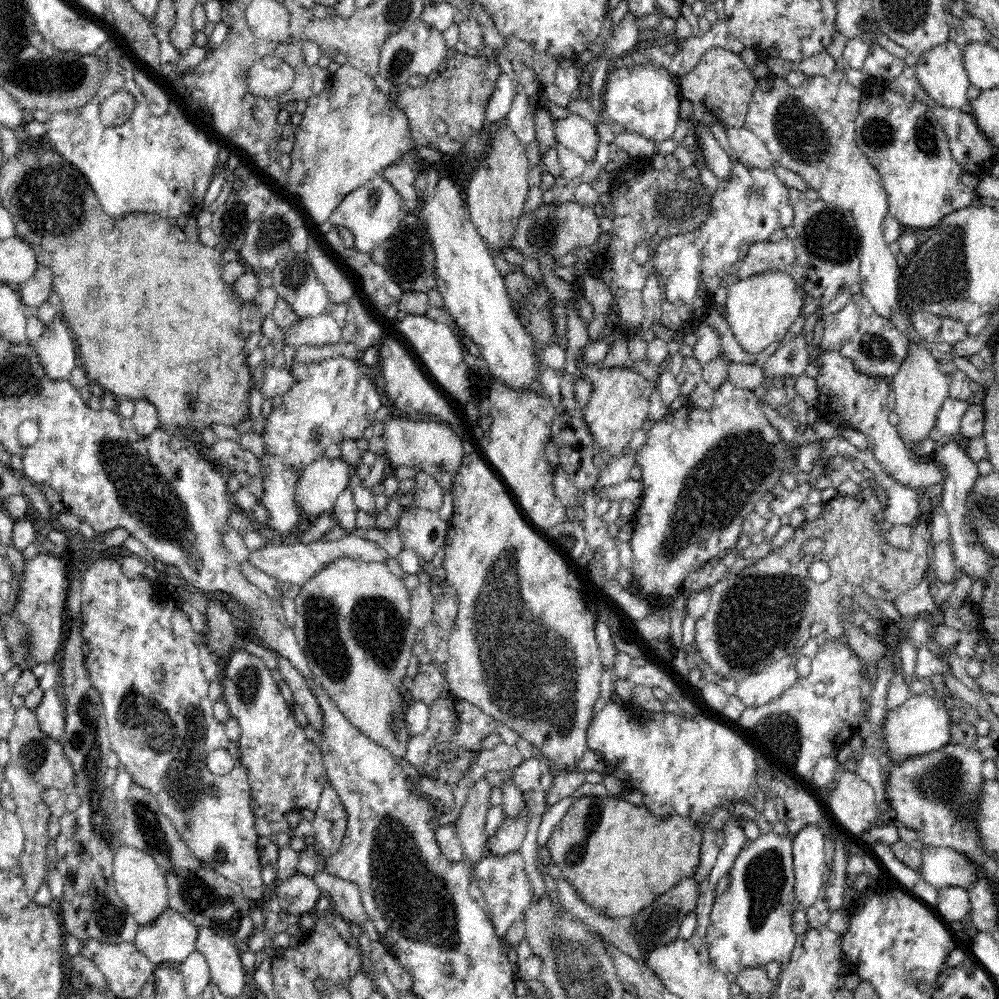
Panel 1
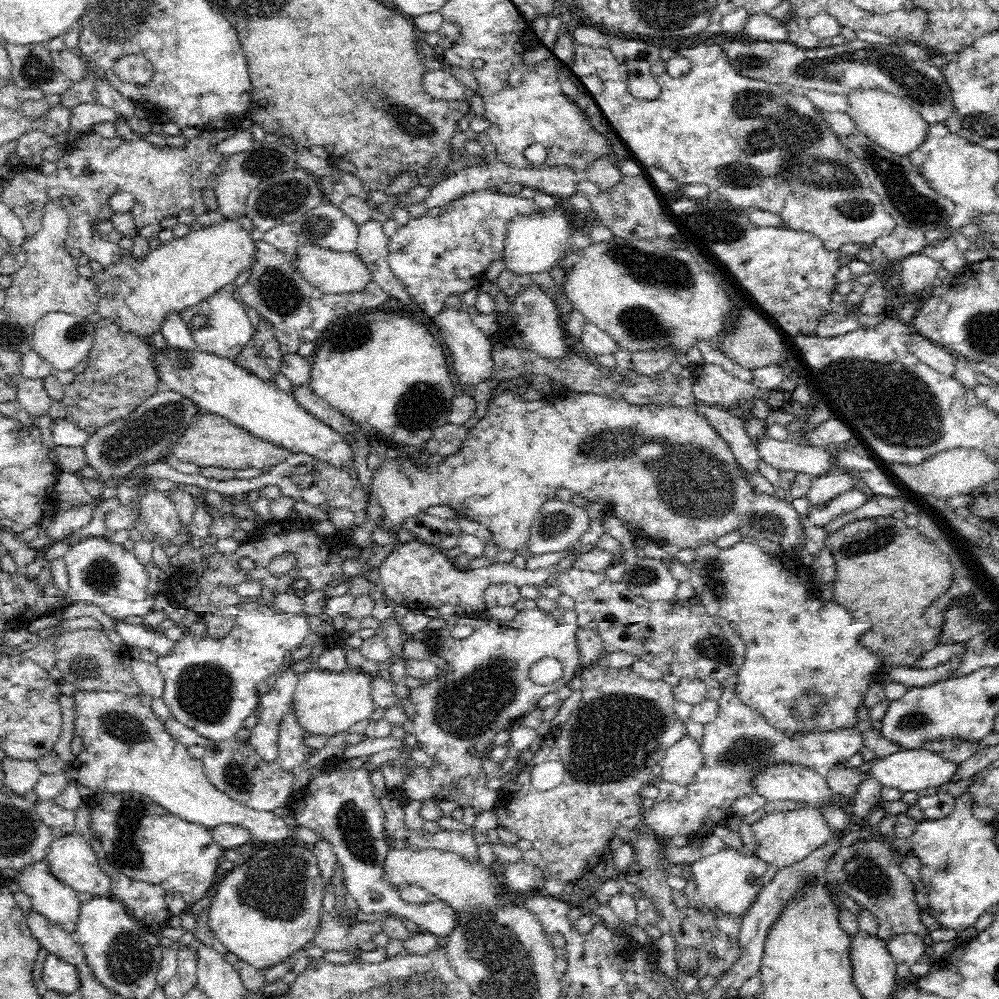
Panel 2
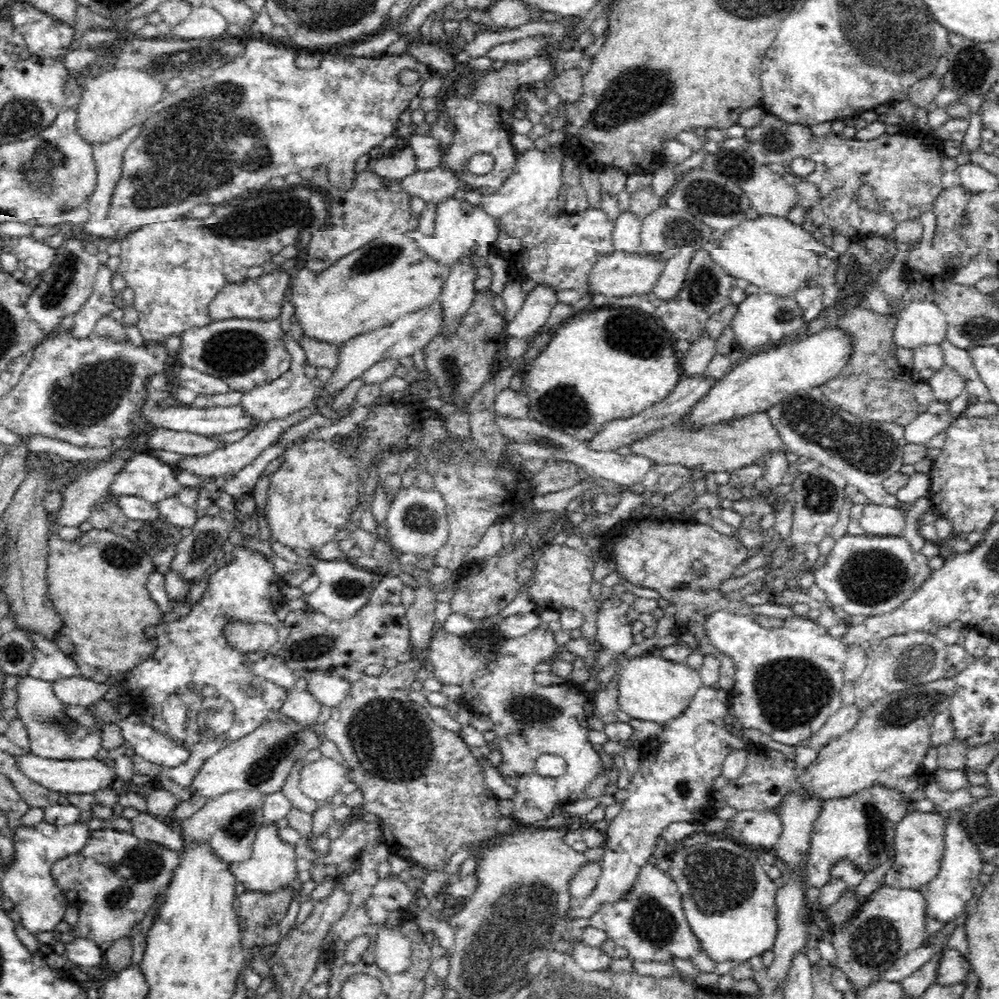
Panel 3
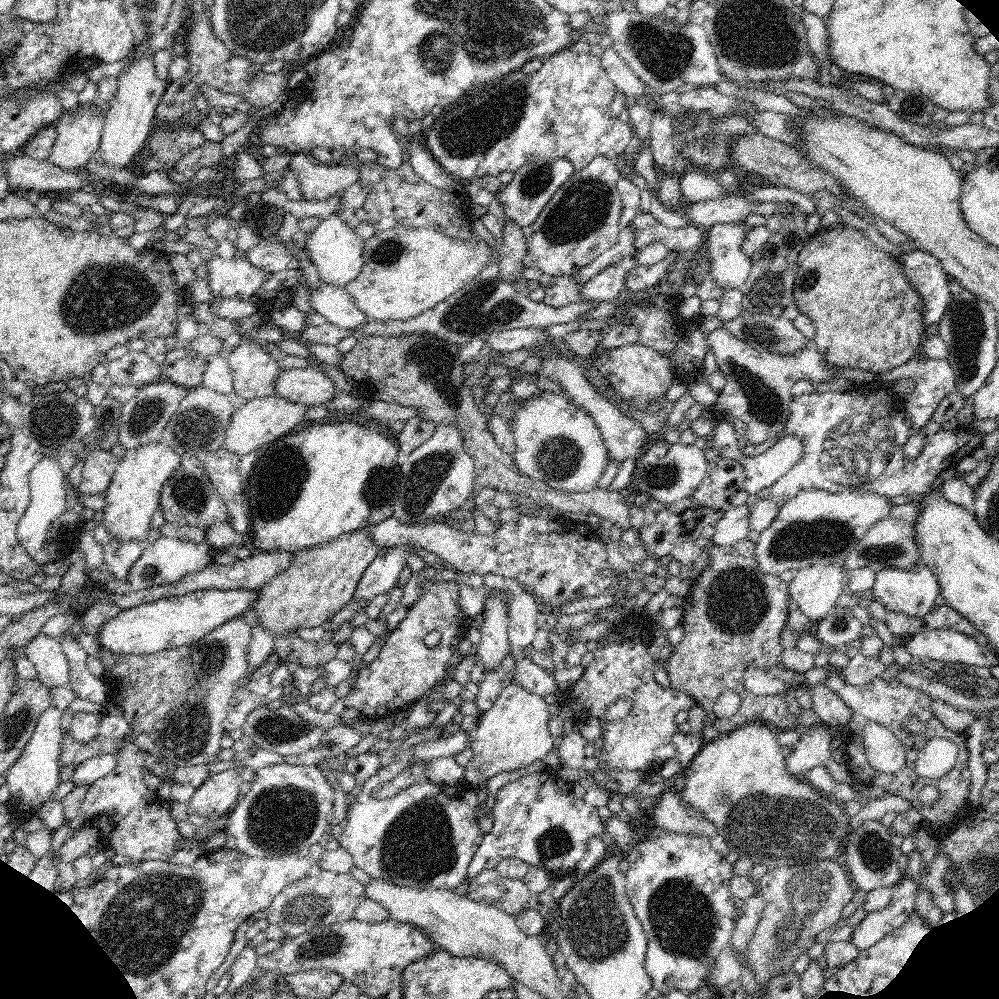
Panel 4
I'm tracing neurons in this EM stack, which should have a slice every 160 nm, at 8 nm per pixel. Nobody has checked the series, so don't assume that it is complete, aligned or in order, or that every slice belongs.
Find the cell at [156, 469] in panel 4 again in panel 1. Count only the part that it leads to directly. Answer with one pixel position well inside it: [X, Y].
[350, 133]

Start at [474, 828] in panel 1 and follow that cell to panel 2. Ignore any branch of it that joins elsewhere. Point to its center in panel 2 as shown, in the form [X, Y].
[949, 473]

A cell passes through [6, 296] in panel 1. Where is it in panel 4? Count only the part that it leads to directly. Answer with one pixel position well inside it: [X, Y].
[79, 130]

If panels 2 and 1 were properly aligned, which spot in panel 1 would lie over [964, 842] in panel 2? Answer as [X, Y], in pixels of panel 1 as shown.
[869, 944]

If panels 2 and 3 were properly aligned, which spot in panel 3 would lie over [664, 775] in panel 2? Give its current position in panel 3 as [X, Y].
[338, 778]

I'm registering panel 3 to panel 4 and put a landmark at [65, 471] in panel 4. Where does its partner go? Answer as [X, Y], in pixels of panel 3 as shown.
[800, 176]

